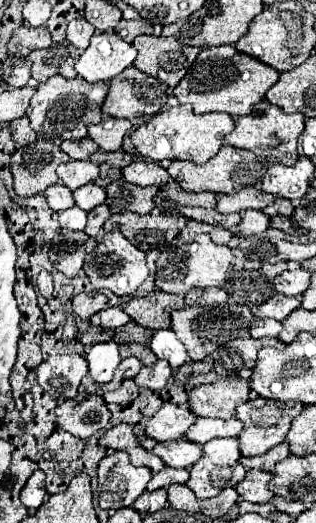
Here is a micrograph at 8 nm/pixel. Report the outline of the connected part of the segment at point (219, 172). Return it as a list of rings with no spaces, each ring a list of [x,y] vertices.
[[[224,144],[220,148],[220,152],[214,158],[210,158],[204,166],[198,166],[198,164],[186,162],[186,160],[184,162],[176,160],[166,170],[186,192],[204,192],[206,190],[206,192],[214,192],[214,194],[230,194],[230,192],[238,192],[240,188],[260,184],[268,170],[268,162],[260,160],[256,154],[252,154],[248,150],[238,150],[238,148]]]

